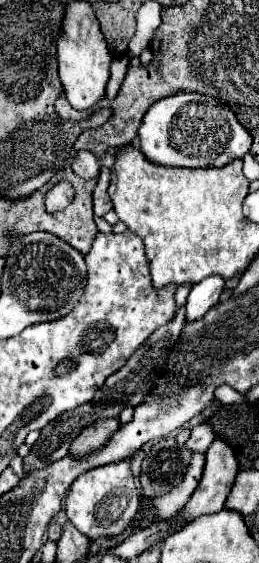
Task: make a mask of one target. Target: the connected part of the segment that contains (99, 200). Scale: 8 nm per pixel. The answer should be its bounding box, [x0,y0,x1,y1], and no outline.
[92,168,112,216]

